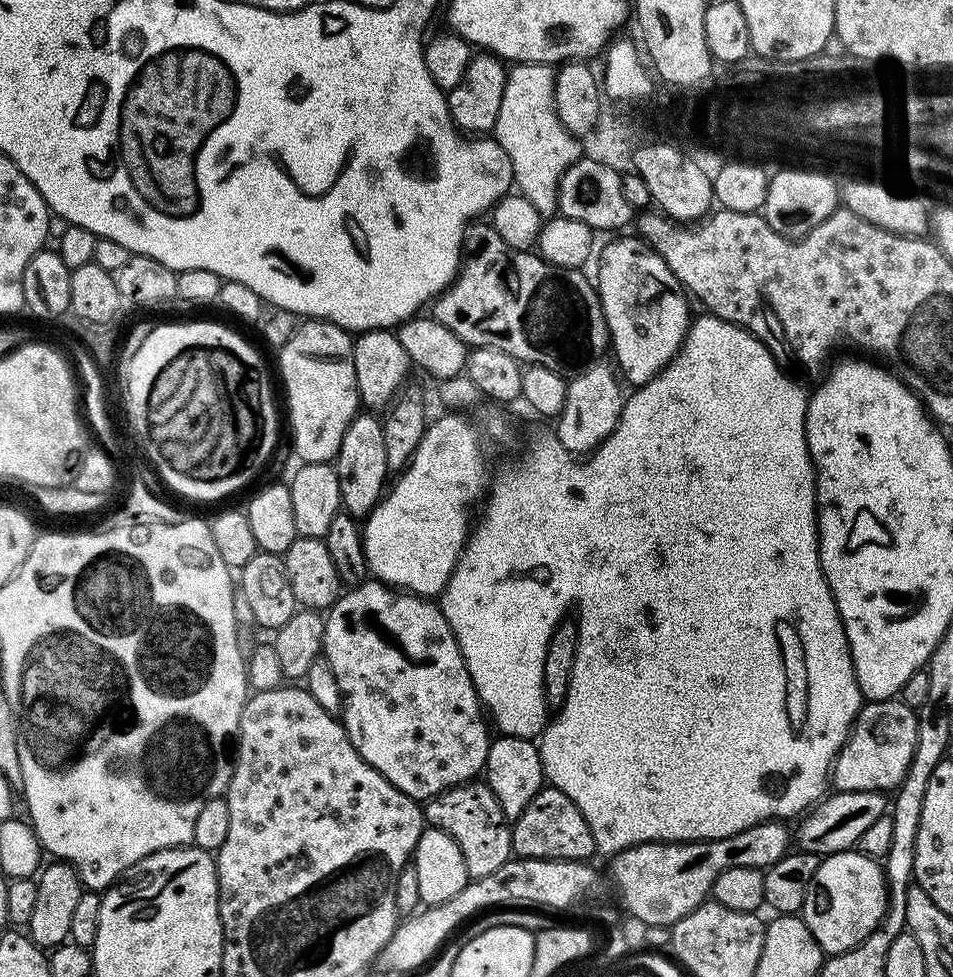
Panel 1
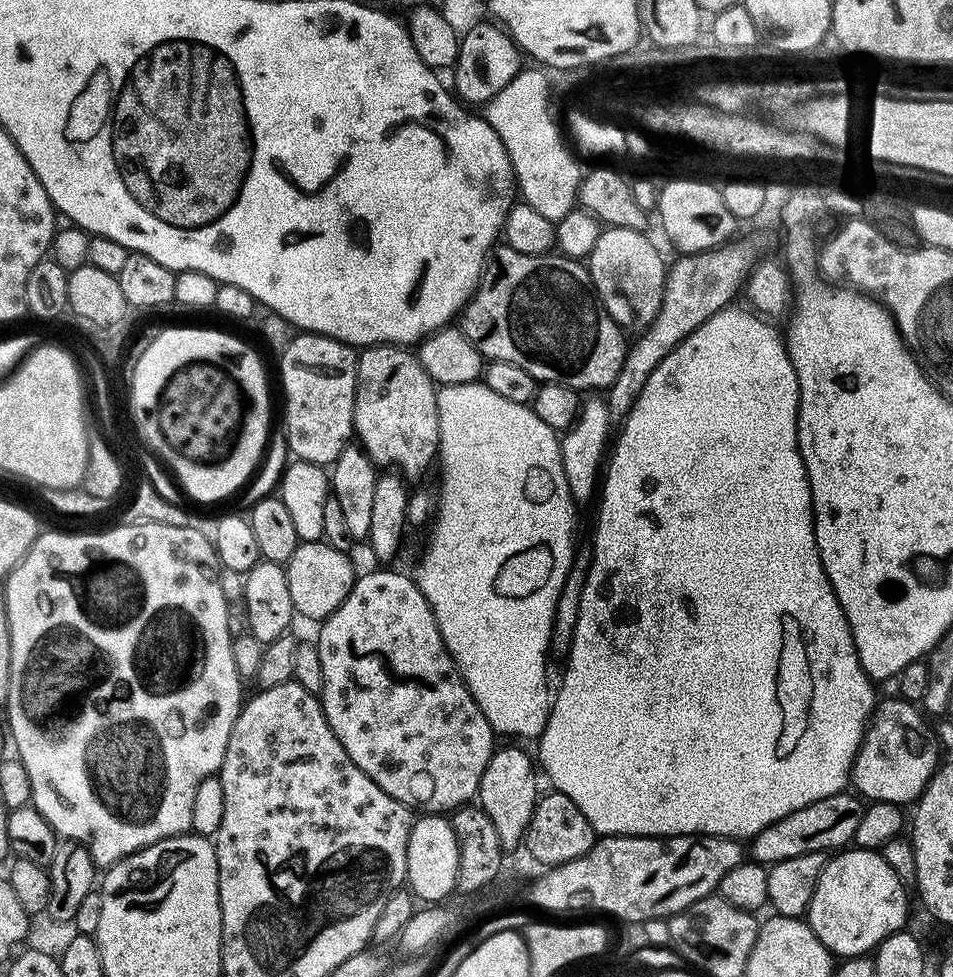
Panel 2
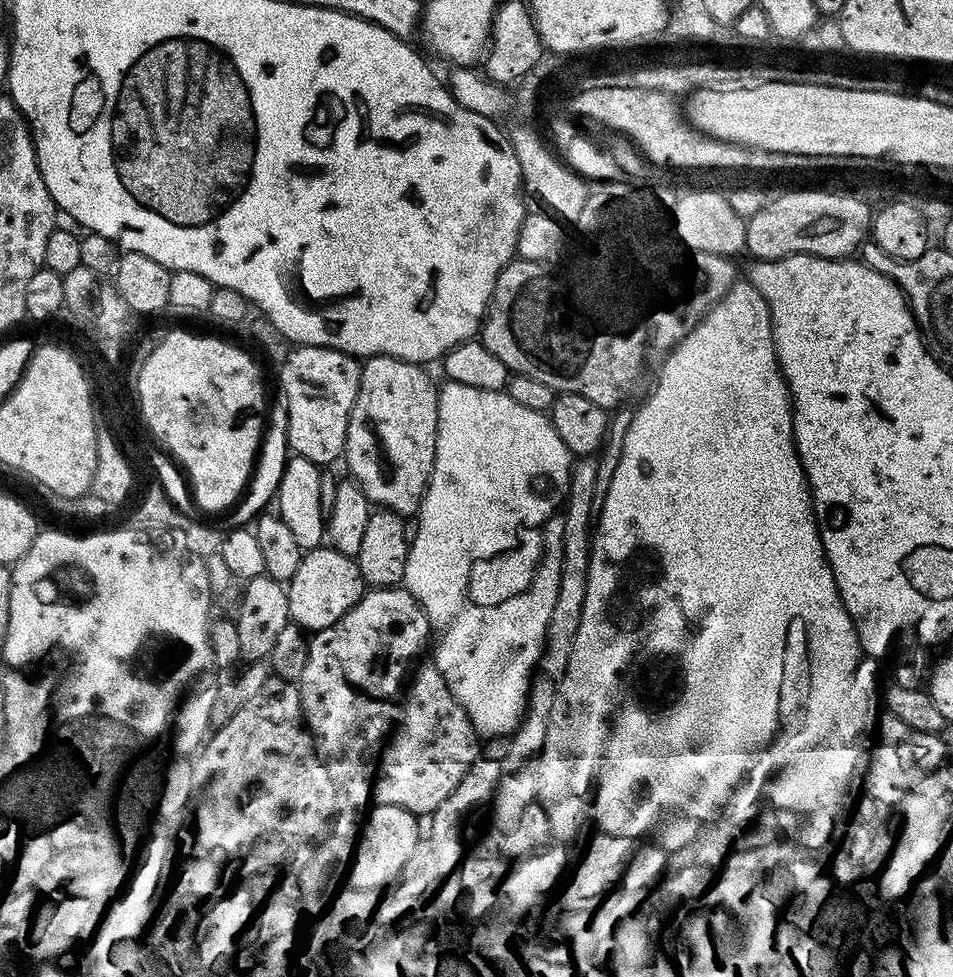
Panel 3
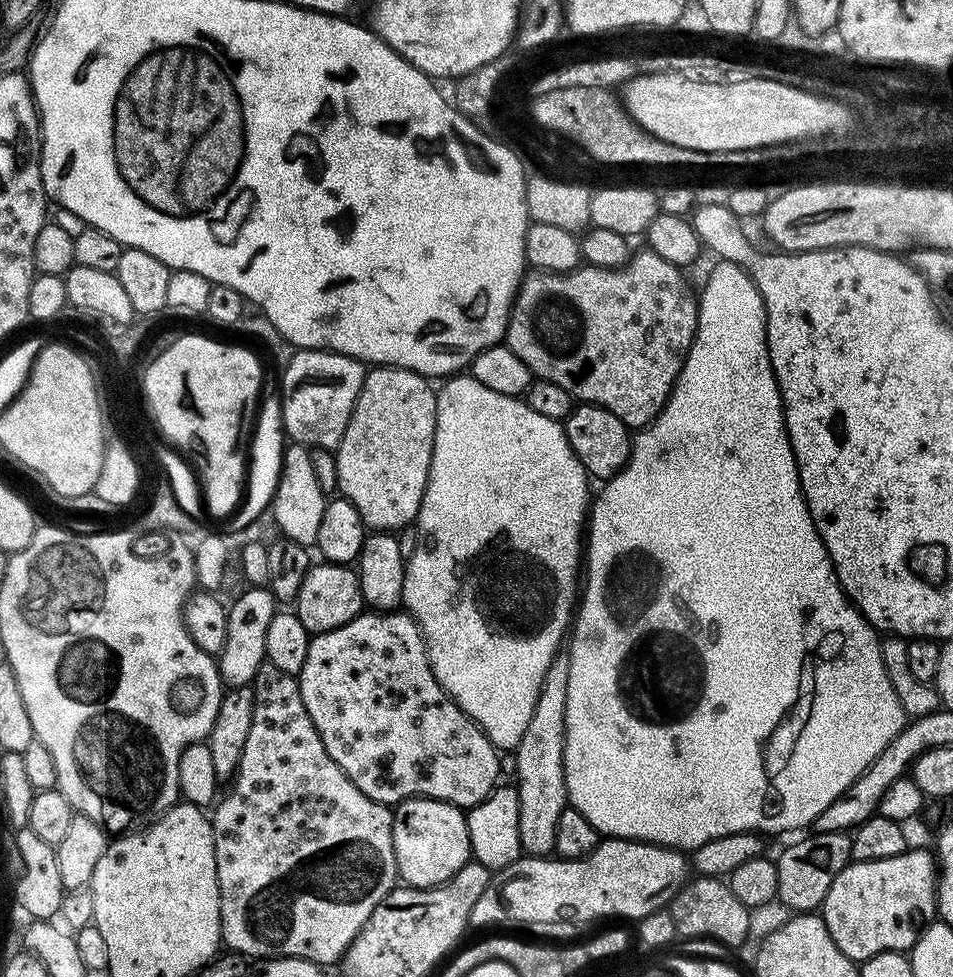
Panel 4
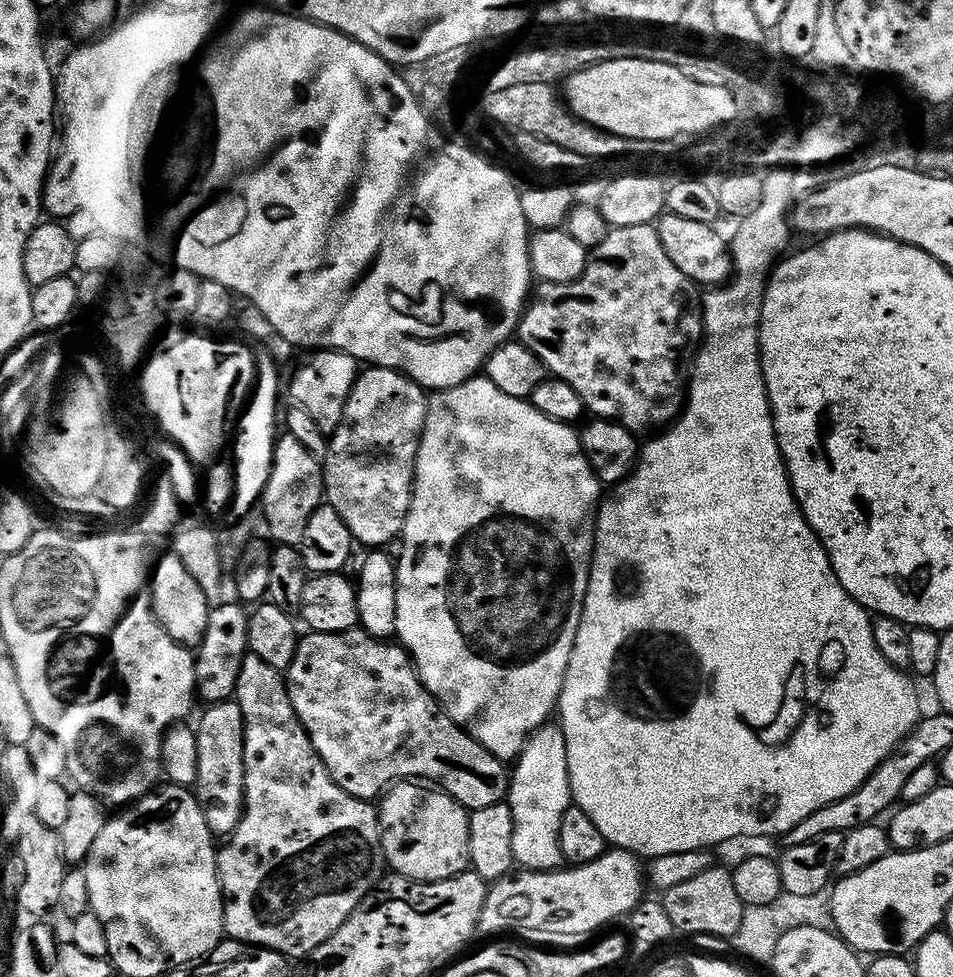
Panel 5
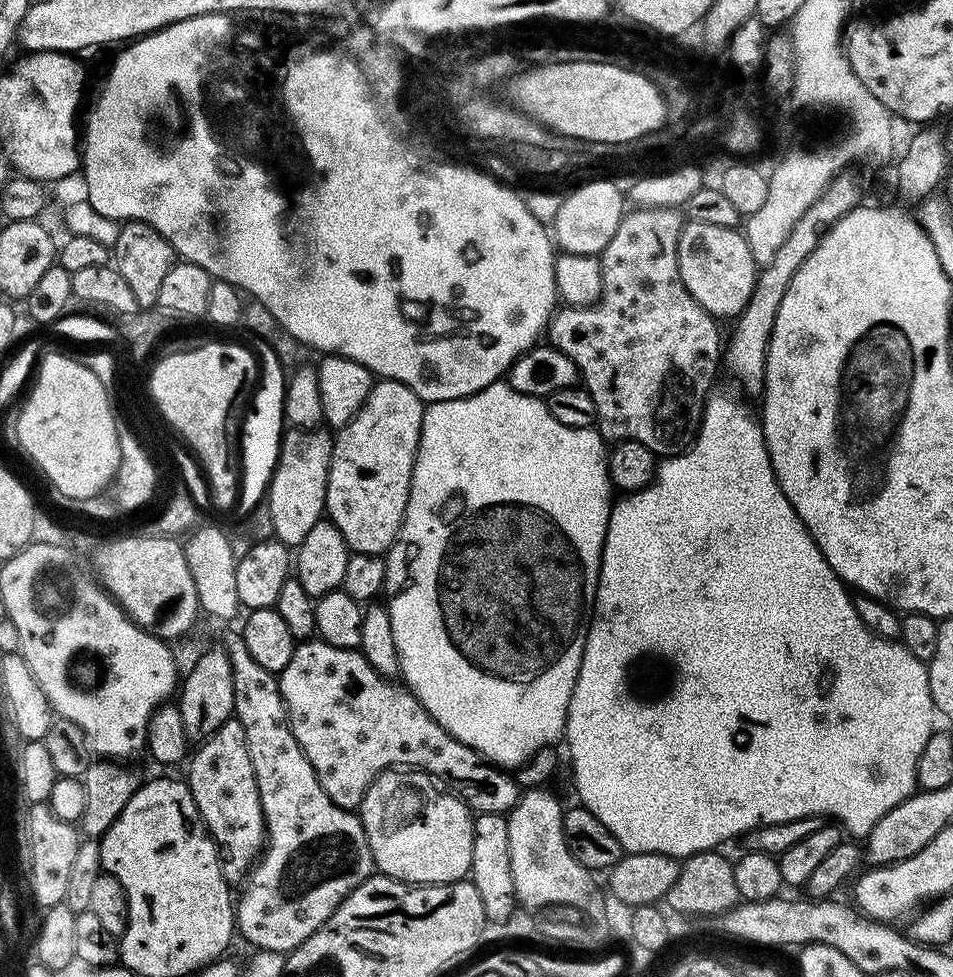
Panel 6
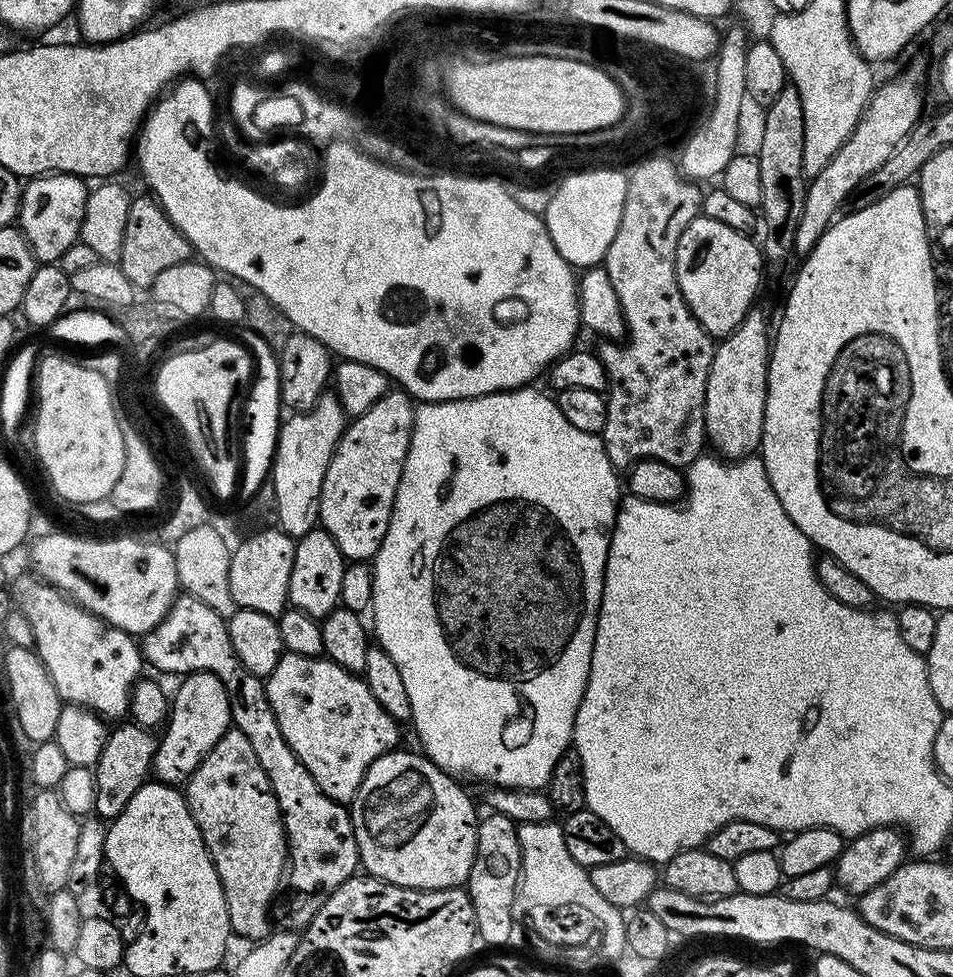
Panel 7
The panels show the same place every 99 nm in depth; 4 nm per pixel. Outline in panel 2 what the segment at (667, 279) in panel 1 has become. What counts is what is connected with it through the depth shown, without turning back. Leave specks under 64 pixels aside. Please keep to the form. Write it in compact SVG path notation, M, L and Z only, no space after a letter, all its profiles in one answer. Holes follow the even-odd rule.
M605 227L600 233L594 250L586 258L588 273L592 276L592 288L608 311L613 325L625 328L631 334L643 334L656 320L664 298L666 260L647 240L643 231L632 228Z

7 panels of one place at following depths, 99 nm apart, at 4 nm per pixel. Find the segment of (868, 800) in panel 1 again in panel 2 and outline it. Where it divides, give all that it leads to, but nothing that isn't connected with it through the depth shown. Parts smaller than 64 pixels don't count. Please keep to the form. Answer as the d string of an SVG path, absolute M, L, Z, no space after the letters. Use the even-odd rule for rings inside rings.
M842 791L830 798L812 800L810 806L802 806L802 810L794 810L786 814L786 818L766 826L759 834L751 837L751 859L757 864L771 866L786 858L798 858L798 854L824 852L829 850L828 848L840 850L851 845L855 841L858 822L864 813L865 805L859 795L848 795L847 791Z

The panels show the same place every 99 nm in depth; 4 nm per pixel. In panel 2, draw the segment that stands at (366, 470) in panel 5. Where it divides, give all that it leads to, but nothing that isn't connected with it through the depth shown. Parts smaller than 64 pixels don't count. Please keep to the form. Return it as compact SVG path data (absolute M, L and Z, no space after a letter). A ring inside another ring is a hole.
M373 344L359 353L352 426L355 439L373 462L395 466L405 477L422 475L428 463L437 459L440 447L438 388L420 365L415 351L394 344Z

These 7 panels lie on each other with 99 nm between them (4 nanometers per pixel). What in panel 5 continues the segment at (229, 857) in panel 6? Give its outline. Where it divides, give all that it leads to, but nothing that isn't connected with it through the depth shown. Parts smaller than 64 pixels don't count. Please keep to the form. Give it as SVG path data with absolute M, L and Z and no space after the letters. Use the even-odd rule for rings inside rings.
M234 698L211 703L195 725L198 746L194 791L208 829L213 834L231 834L244 813L244 719Z

